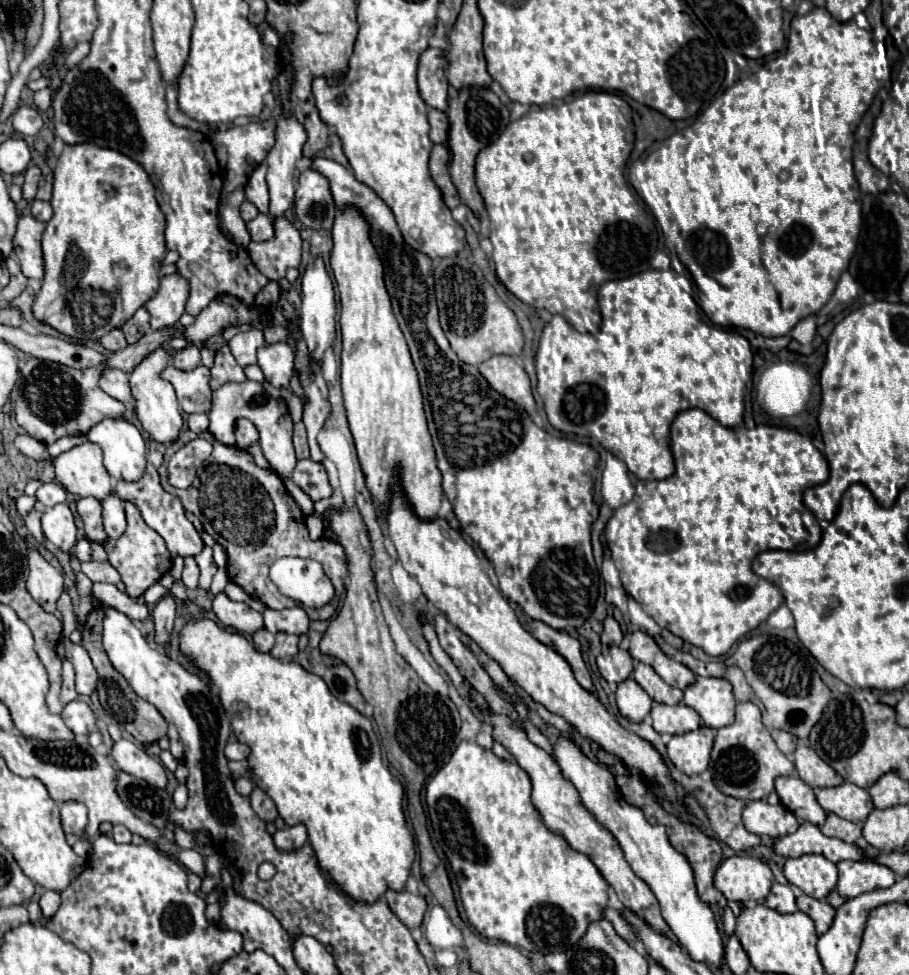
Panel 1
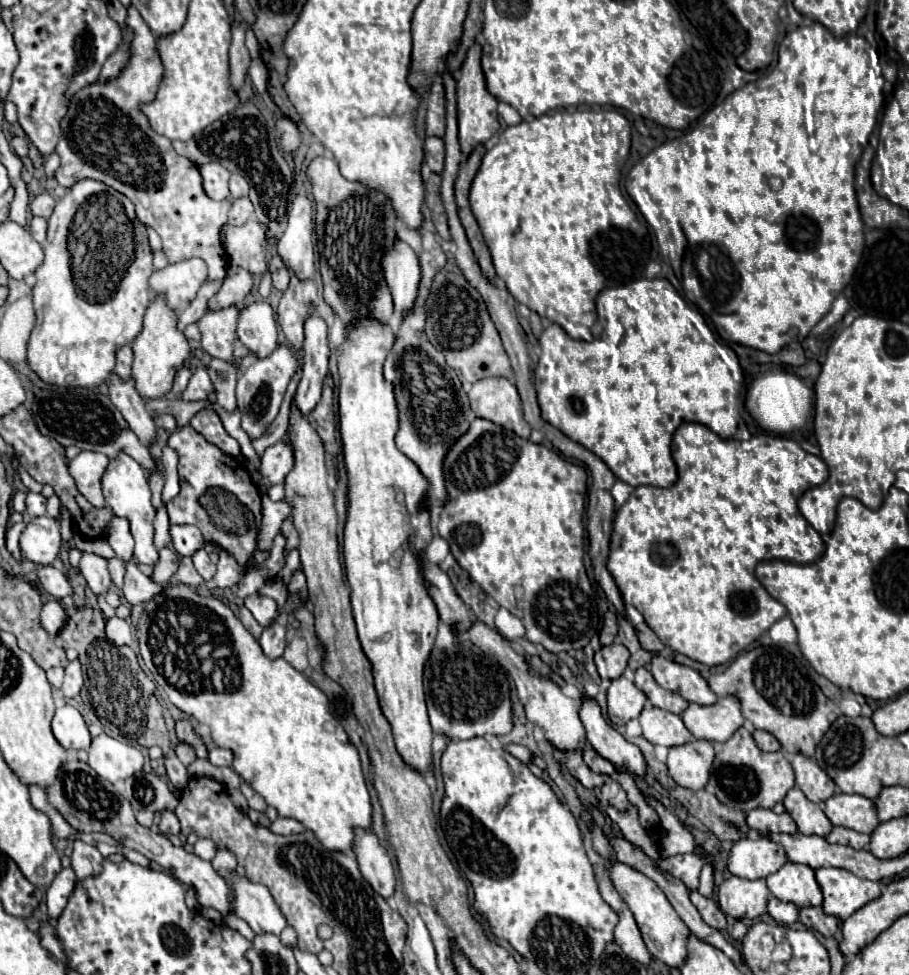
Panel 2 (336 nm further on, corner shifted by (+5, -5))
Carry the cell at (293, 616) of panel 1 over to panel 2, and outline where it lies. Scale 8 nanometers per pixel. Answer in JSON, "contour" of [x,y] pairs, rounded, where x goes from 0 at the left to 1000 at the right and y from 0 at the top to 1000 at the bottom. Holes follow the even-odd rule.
{"contour":[[[276,610],[270,614],[270,623],[278,629],[278,633],[283,635],[283,639],[287,643],[298,641],[298,637],[307,635],[307,625],[305,618],[298,612],[285,612],[285,610]]]}

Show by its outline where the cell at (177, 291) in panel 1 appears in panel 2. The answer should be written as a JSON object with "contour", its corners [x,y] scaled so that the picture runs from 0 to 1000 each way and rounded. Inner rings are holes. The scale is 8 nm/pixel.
{"contour":[[[206,266],[193,272],[184,272],[177,278],[171,278],[164,286],[164,292],[173,303],[182,305],[186,317],[197,321],[215,307],[226,286],[228,286],[226,268]]]}

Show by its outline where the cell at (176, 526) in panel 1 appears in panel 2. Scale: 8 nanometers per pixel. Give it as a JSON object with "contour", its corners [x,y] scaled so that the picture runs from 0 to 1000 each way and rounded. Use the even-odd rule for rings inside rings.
{"contour":[[[127,381],[120,387],[120,407],[124,415],[133,422],[142,440],[157,452],[157,456],[166,458],[173,452],[173,436],[160,422],[160,411],[149,401],[146,389],[133,389]]]}

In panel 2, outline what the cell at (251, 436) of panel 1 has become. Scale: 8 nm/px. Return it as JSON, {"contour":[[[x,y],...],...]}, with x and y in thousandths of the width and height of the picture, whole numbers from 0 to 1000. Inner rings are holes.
{"contour":[[[232,368],[230,376],[230,387],[234,391],[234,397],[237,397],[237,405],[239,405],[239,413],[256,424],[261,419],[261,413],[259,413],[259,389],[261,389],[261,381],[254,372],[250,370],[243,370],[243,368]]]}

